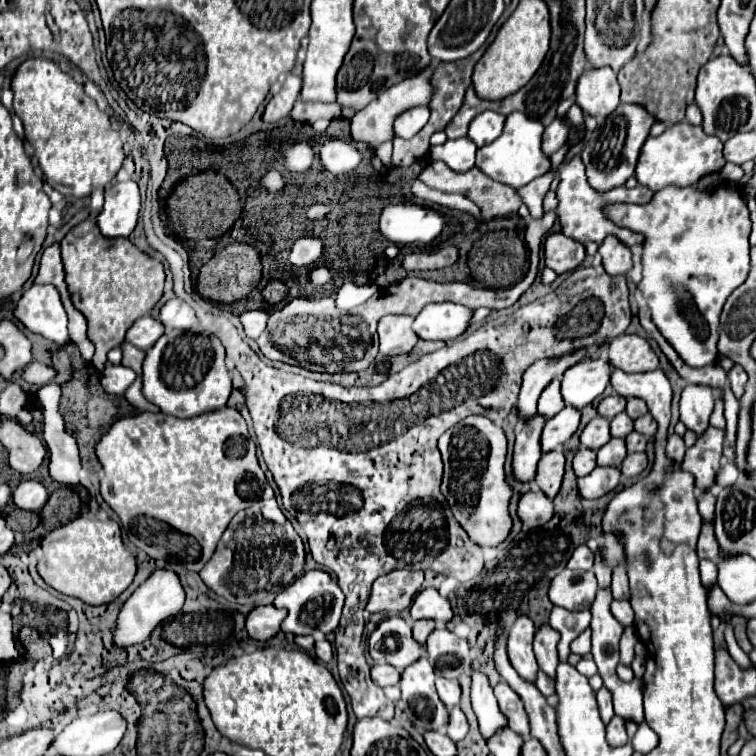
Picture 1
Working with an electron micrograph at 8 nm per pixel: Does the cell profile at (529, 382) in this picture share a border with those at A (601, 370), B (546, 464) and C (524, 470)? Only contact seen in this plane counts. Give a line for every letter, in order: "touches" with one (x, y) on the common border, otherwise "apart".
A: touches (575, 363)
B: apart
C: touches (530, 419)

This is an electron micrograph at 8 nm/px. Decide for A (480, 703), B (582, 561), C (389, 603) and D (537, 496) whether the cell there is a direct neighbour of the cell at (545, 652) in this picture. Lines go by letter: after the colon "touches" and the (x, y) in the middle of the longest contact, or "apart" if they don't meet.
A: apart
B: apart
C: apart
D: apart

